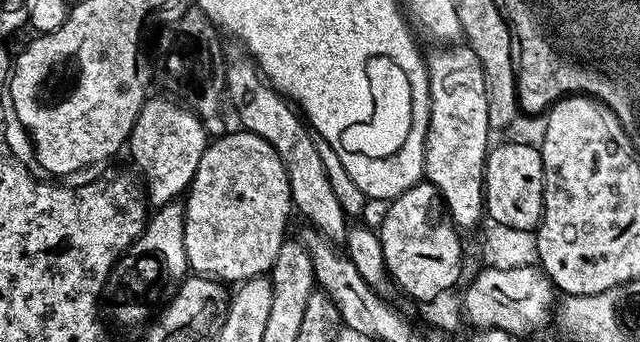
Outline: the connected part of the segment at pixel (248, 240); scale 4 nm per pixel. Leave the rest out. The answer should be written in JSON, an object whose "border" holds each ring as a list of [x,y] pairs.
{"border":[[[244,129],[236,130],[216,136],[206,146],[203,157],[199,157],[199,169],[195,169],[195,177],[183,199],[183,245],[187,249],[189,270],[225,285],[240,285],[257,276],[268,276],[275,265],[275,257],[279,257],[279,249],[286,241],[289,214],[293,215],[295,211],[291,181],[279,153],[263,137]]]}

